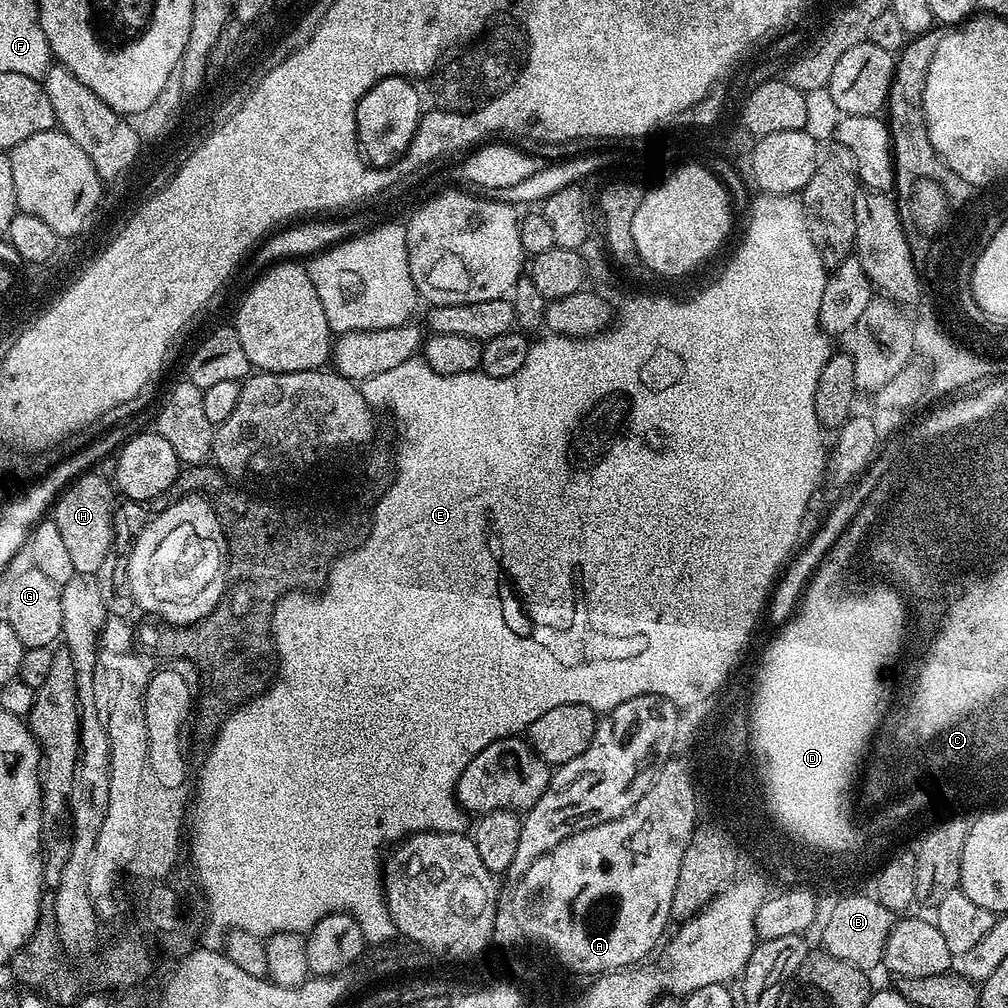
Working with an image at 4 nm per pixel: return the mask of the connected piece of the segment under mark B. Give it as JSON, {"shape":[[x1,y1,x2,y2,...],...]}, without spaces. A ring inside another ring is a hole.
{"shape":[[864,892,843,895,832,908,822,930,822,942,825,953,854,965,860,971,881,965,885,942,892,931,896,916,878,903,874,896]]}

